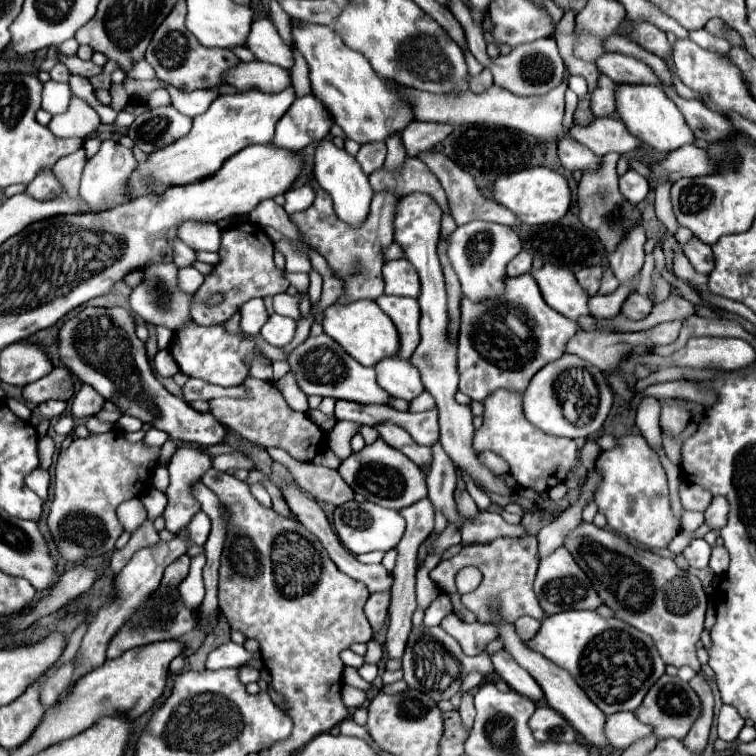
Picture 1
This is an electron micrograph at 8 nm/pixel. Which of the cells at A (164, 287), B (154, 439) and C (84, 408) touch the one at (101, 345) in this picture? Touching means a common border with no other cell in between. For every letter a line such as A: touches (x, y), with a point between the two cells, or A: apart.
A: touches (132, 314)
B: touches (161, 430)
C: touches (95, 390)

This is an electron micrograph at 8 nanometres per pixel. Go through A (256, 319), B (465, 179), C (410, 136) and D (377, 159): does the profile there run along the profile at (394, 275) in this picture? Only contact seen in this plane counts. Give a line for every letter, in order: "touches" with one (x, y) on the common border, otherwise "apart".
A: apart
B: apart
C: apart
D: apart

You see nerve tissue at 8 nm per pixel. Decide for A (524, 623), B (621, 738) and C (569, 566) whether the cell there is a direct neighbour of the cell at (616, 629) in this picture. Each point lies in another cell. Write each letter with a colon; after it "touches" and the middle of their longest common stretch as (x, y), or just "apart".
A: touches (536, 632)
B: touches (621, 711)
C: touches (570, 610)

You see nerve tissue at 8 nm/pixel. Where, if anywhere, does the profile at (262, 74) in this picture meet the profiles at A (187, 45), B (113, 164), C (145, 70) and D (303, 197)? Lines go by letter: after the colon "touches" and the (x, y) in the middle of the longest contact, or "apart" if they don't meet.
A: touches (227, 70)
B: apart
C: apart
D: apart

